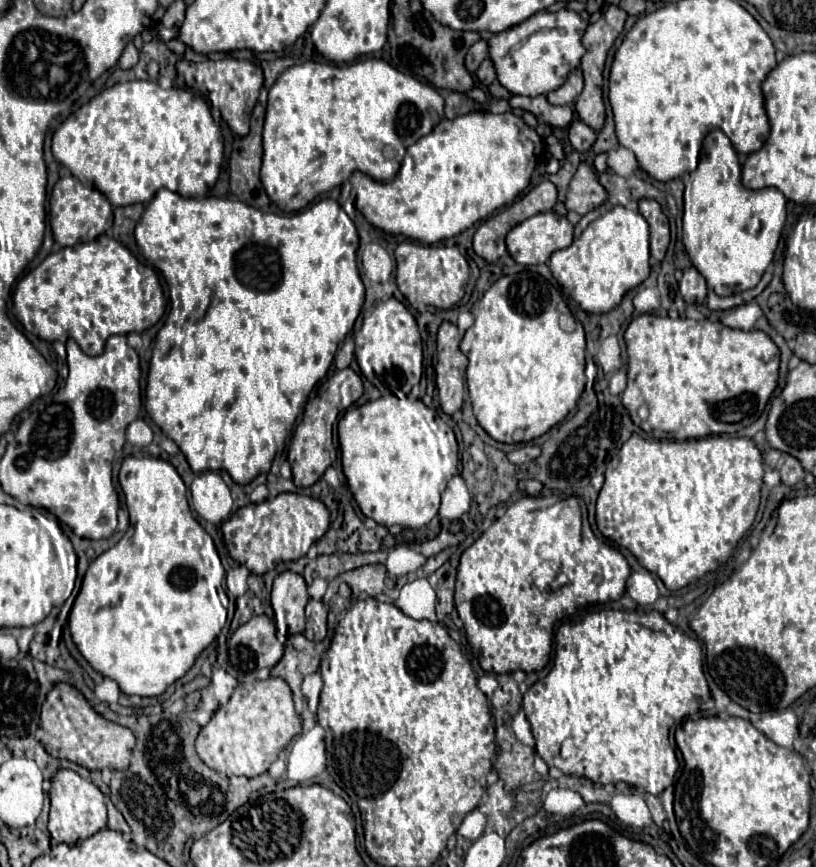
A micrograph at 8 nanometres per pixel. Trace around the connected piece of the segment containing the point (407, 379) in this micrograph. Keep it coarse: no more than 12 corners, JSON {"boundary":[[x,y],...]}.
{"boundary":[[378,302],[356,336],[362,376],[408,396],[423,343],[402,302]]}

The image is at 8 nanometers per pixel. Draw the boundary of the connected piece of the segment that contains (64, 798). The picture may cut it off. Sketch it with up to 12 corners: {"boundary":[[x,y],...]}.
{"boundary":[[72,770],[50,790],[51,845],[106,828],[104,794]]}

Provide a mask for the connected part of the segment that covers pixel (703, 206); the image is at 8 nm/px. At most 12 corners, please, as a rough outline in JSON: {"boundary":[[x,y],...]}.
{"boundary":[[724,132],[704,138],[682,242],[718,296],[754,288],[786,222],[748,190]]}

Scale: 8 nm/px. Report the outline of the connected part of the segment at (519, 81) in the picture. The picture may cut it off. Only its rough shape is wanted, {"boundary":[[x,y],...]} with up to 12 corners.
{"boundary":[[538,12],[496,34],[512,94],[548,94],[580,64],[588,12]]}

